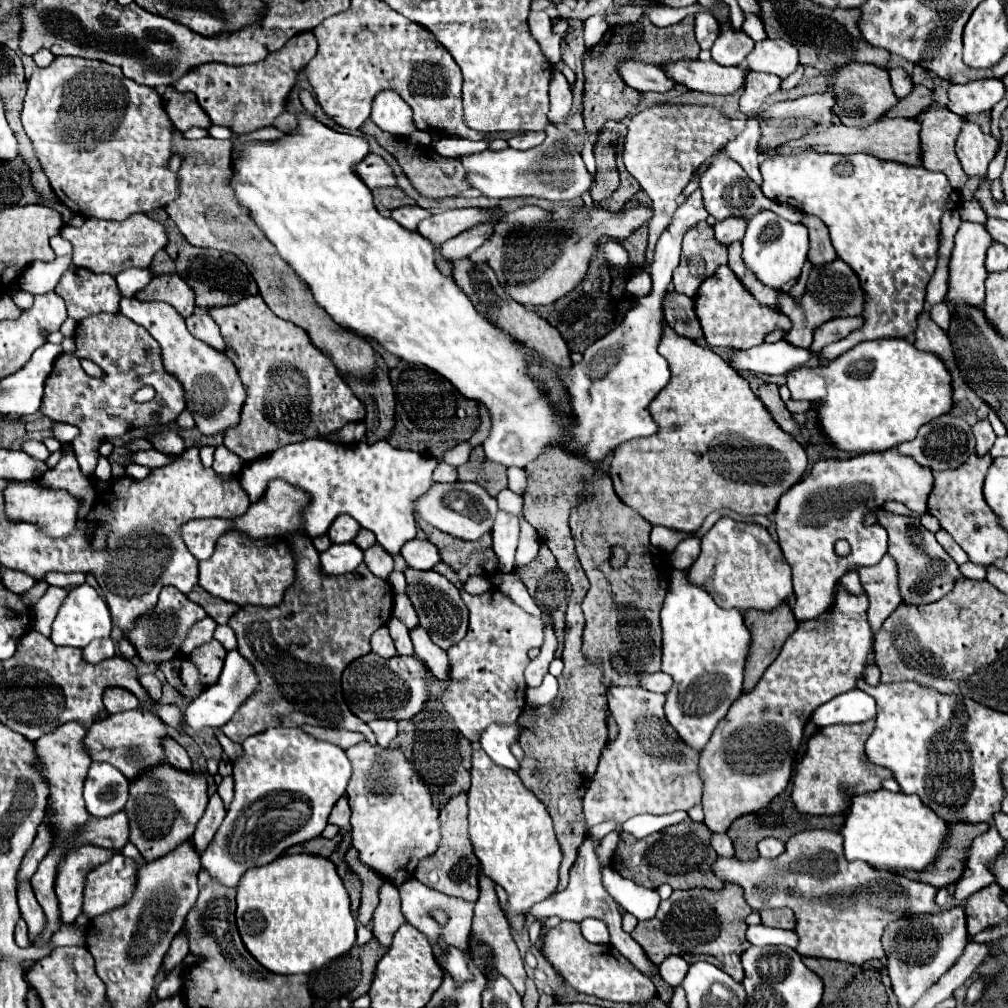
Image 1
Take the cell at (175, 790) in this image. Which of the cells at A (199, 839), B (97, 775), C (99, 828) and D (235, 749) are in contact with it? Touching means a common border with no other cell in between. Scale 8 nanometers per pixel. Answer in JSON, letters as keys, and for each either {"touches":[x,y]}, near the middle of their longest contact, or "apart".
{"A":{"touches":[199,819]},"B":{"touches":[128,795]},"C":{"touches":[128,824]},"D":"apart"}

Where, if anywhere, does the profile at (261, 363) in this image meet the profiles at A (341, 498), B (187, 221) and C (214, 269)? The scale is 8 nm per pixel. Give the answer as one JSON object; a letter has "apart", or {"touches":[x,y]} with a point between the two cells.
{"A":{"touches":[281,446]},"B":{"touches":[307,335]},"C":{"touches":[233,303]}}

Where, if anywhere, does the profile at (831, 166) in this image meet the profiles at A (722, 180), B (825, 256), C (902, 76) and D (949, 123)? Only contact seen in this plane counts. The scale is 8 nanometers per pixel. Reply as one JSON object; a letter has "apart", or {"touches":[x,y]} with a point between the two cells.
{"A":{"touches":[779,201]},"B":{"touches":[827,231]},"C":"apart","D":{"touches":[943,173]}}

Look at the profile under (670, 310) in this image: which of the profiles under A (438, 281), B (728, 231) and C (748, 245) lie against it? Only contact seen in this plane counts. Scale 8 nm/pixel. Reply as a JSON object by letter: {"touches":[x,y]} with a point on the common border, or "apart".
{"A":{"touches":[663,300]},"B":"apart","C":"apart"}

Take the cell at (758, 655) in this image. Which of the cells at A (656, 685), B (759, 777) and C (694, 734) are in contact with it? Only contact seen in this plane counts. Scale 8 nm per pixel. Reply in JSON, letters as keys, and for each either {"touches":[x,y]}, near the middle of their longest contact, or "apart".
{"A":"apart","B":{"touches":[774,659]},"C":{"touches":[747,649]}}

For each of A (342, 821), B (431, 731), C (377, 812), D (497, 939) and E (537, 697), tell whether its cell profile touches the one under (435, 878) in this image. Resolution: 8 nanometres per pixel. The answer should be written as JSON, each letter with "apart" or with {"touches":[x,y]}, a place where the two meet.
{"A":"apart","B":{"touches":[452,797]},"C":{"touches":[437,846]},"D":{"touches":[479,888]},"E":"apart"}

